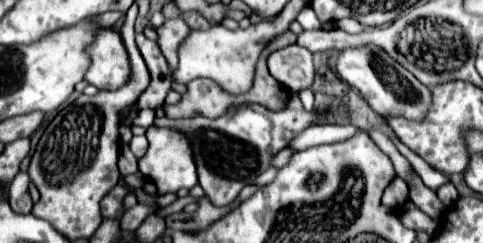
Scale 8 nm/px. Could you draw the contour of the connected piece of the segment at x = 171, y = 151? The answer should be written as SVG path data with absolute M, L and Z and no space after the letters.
M150 126L146 130L146 138L150 142L146 154L138 160L140 172L144 178L152 180L158 188L158 196L166 193L177 193L181 188L191 189L198 183L196 164L192 160L192 146L188 140L184 140L182 132L176 132L176 128L158 128Z

